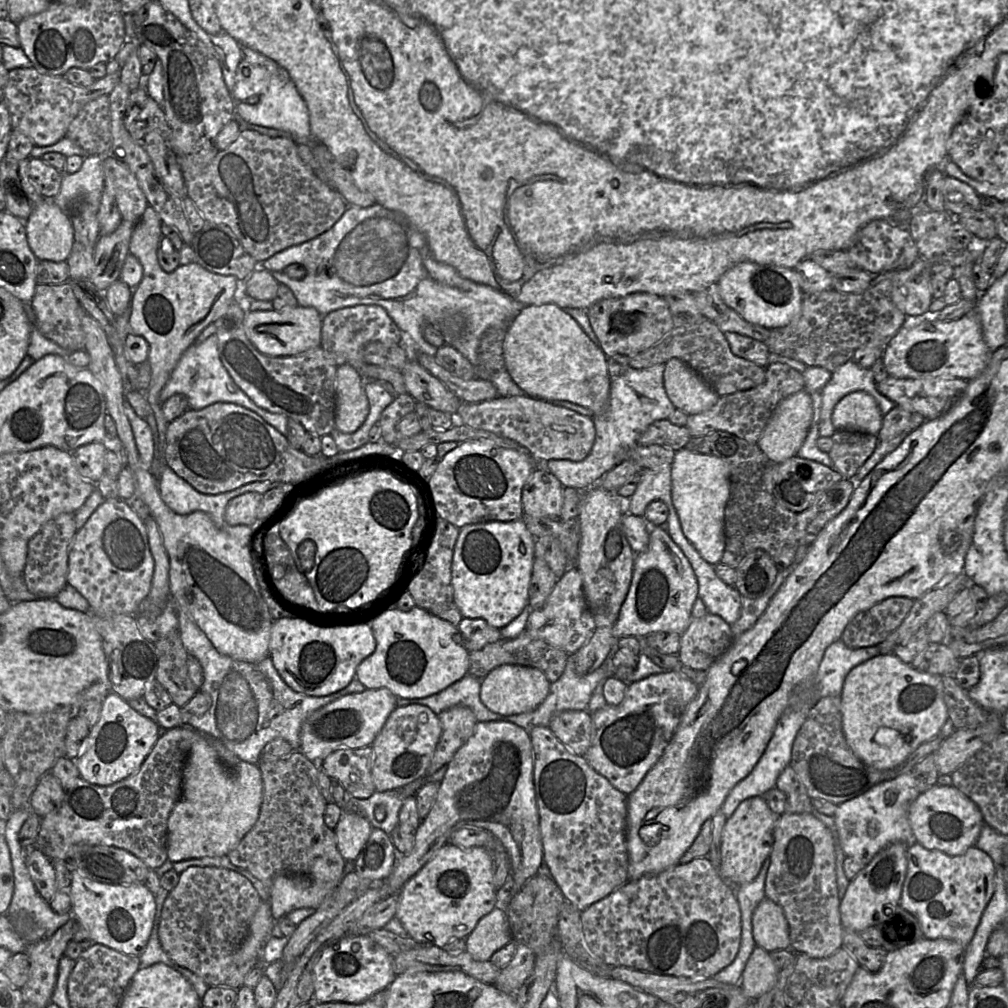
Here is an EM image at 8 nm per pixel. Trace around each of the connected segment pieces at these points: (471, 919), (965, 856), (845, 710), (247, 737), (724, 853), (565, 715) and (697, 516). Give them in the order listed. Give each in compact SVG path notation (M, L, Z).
M447 843L398 893L396 918L421 946L443 948L451 940L467 938L497 901L493 858L484 847L461 848Z
M915 842L907 848L907 871L899 905L917 918L923 938L947 938L967 947L975 934L984 910L993 896L995 873L996 866L991 857L975 846L969 847L961 855L950 856L939 850L929 850Z
M893 653L877 655L854 667L845 678L840 698L847 744L862 762L880 770L898 766L919 745L940 735L941 727L948 719L941 676L919 671Z
M171 597L157 617L156 624L159 628L160 637L166 636L172 631L179 631L181 641L189 656L197 658L203 668L204 682L199 690L207 694L211 699L211 705L204 714L191 718L186 724L181 726L190 726L207 737L220 741L240 760L250 764L258 765L265 745L273 739L284 739L294 750L300 750L302 724L313 712L338 698L366 690L365 686L354 678L348 686L327 696L315 697L297 693L281 678L270 656L257 663L248 663L221 654L185 609Z
M754 796L742 801L727 818L722 831L721 862L718 868L721 877L736 888L753 881L763 862L769 857L774 842L774 830L780 815L773 812L765 797Z
M567 710L555 715L549 724L551 731L569 750L584 756L593 739L593 722L587 710Z
M685 447L675 452L671 467L672 500L683 533L708 563L716 565L721 562L725 549L724 516L730 495L729 468L722 459L716 456L692 452Z

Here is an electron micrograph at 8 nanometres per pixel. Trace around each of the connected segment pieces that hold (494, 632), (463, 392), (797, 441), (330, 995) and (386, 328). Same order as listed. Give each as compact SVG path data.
M462 618L457 626L463 646L469 651L482 649L486 644L500 640L500 630L483 619Z
M418 352L415 359L430 374L452 390L461 402L482 402L498 397L496 387L489 380L479 378L463 379L453 375L439 365L433 356L423 352Z
M805 390L794 393L778 403L756 444L773 462L780 464L796 456L805 441L813 417L812 398Z
M345 936L326 947L313 968L314 1001L359 1004L394 981L392 955L369 936Z
M356 305L332 311L322 317L321 348L327 358L331 358L337 366L349 364L357 370L364 381L371 381L365 377L365 365L363 360L363 348L369 342L381 342L384 345L397 345L401 340L401 330L390 318L386 310L379 305Z

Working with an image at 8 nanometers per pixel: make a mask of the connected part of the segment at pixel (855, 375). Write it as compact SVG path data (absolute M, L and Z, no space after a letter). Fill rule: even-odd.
M853 360L839 366L821 390L822 404L819 417L819 437L831 437L836 429L832 424L832 413L836 404L847 394L864 391L874 397L881 413L886 415L896 403L881 394L871 368L862 368Z

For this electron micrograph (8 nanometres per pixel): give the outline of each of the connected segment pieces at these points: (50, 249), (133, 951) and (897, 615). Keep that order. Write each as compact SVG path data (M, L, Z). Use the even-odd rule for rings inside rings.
M45 199L25 221L28 245L38 261L66 261L74 244L69 213Z
M72 869L71 912L78 925L87 929L95 943L139 957L144 952L152 932L156 896L142 882L128 885L105 884Z
M890 597L858 613L845 627L842 641L849 648L877 646L901 625L914 601Z

